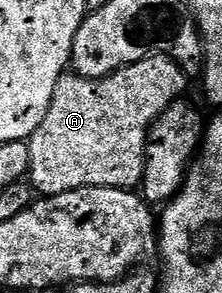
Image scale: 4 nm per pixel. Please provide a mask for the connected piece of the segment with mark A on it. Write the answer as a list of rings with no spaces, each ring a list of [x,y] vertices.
[[[147,56],[141,58],[136,64],[125,66],[124,69],[117,70],[115,74],[110,74],[107,78],[82,78],[73,72],[62,74],[56,84],[56,92],[50,101],[48,116],[44,116],[40,128],[36,128],[36,132],[28,139],[30,148],[30,173],[28,181],[31,187],[42,196],[72,192],[76,188],[84,188],[85,186],[115,186],[121,190],[137,187],[142,181],[142,173],[144,172],[144,164],[146,163],[146,137],[150,134],[152,127],[154,127],[154,121],[171,104],[179,101],[185,95],[182,93],[186,90],[186,82],[188,82],[188,76],[182,71],[181,66],[172,61],[171,58],[165,56]]]

